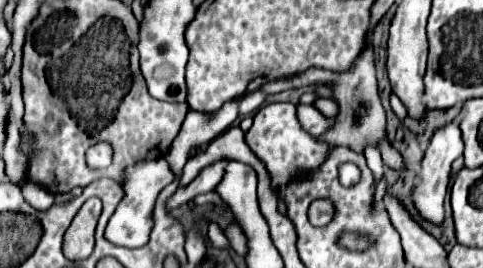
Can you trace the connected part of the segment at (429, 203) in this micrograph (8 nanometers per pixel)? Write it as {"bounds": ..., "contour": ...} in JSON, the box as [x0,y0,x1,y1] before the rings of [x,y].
{"bounds":[411,121,463,225],"contour":[[[457,121],[441,127],[435,131],[435,135],[429,141],[429,147],[425,151],[425,157],[421,161],[421,171],[419,171],[419,183],[413,187],[411,191],[411,199],[415,209],[419,211],[419,215],[425,221],[431,221],[435,225],[443,223],[443,201],[445,201],[445,193],[447,193],[447,185],[449,185],[449,177],[451,177],[451,163],[463,155],[463,139],[461,139],[461,131]]]}

